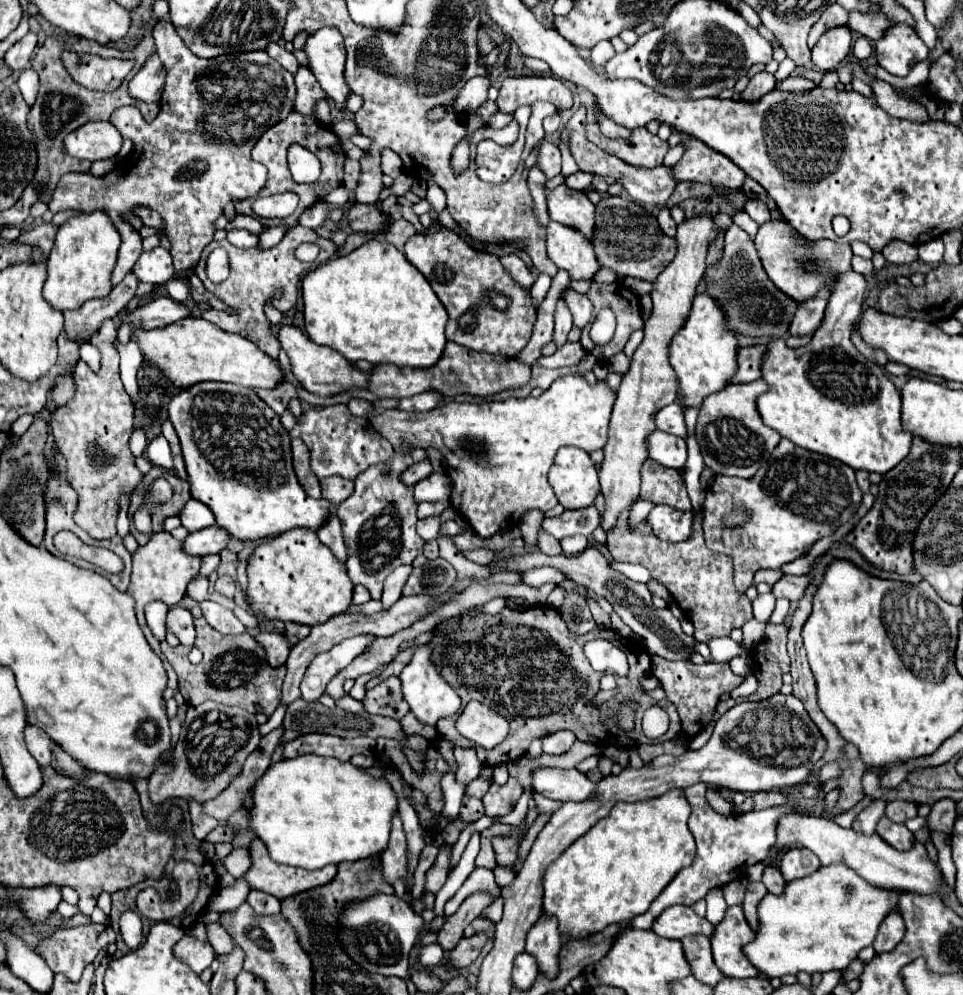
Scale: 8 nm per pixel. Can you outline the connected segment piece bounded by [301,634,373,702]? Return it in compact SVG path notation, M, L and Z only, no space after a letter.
M373 634L369 636L353 636L345 642L333 646L331 650L319 654L313 658L313 662L307 666L307 672L301 682L301 698L305 702L317 702L321 694L325 692L325 686L331 678L335 678L357 654L365 652L373 640Z

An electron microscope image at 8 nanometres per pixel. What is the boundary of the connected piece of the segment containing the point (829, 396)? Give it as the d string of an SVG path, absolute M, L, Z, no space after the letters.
M853 270L841 274L831 290L833 294L825 310L825 320L807 346L789 348L785 340L781 338L771 340L767 344L767 350L763 354L761 374L769 390L757 398L757 410L765 426L777 430L783 438L789 438L797 446L835 458L835 460L841 460L853 470L865 468L869 472L885 474L909 454L913 436L903 432L901 428L899 390L881 372L881 366L877 366L875 362L869 362L867 358L861 358L861 354L851 344L851 326L857 322L863 310L865 288L867 288L867 282L861 274Z

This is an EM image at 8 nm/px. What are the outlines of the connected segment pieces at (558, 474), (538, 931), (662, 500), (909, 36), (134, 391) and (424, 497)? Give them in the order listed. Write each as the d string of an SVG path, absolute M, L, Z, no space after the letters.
M561 448L549 470L549 484L559 504L567 510L593 504L599 488L599 476L589 454L581 448Z
M543 912L541 920L537 920L527 934L525 952L533 954L537 958L539 970L553 978L559 970L559 950L561 950L561 932L557 930L557 918L545 918Z
M645 460L641 468L641 500L653 504L667 504L675 510L691 510L685 486L681 484L679 470Z
M895 22L875 44L875 58L893 76L907 76L913 64L925 60L929 48L907 24Z
M133 334L129 338L127 346L117 342L117 350L121 354L121 380L125 384L125 390L133 398L133 402L141 402L141 390L139 390L135 374L137 374L137 368L141 366L141 362L143 362L143 356L141 356L135 340L133 340Z
M433 472L425 480L413 486L415 502L447 502L451 492L451 482L445 472Z

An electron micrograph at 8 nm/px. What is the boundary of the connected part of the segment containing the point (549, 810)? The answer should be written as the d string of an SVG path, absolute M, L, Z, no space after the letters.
M535 794L533 800L535 800L537 808L539 808L539 814L553 814L553 812L557 812L563 806L563 802L555 802L555 800L543 798L541 794Z

